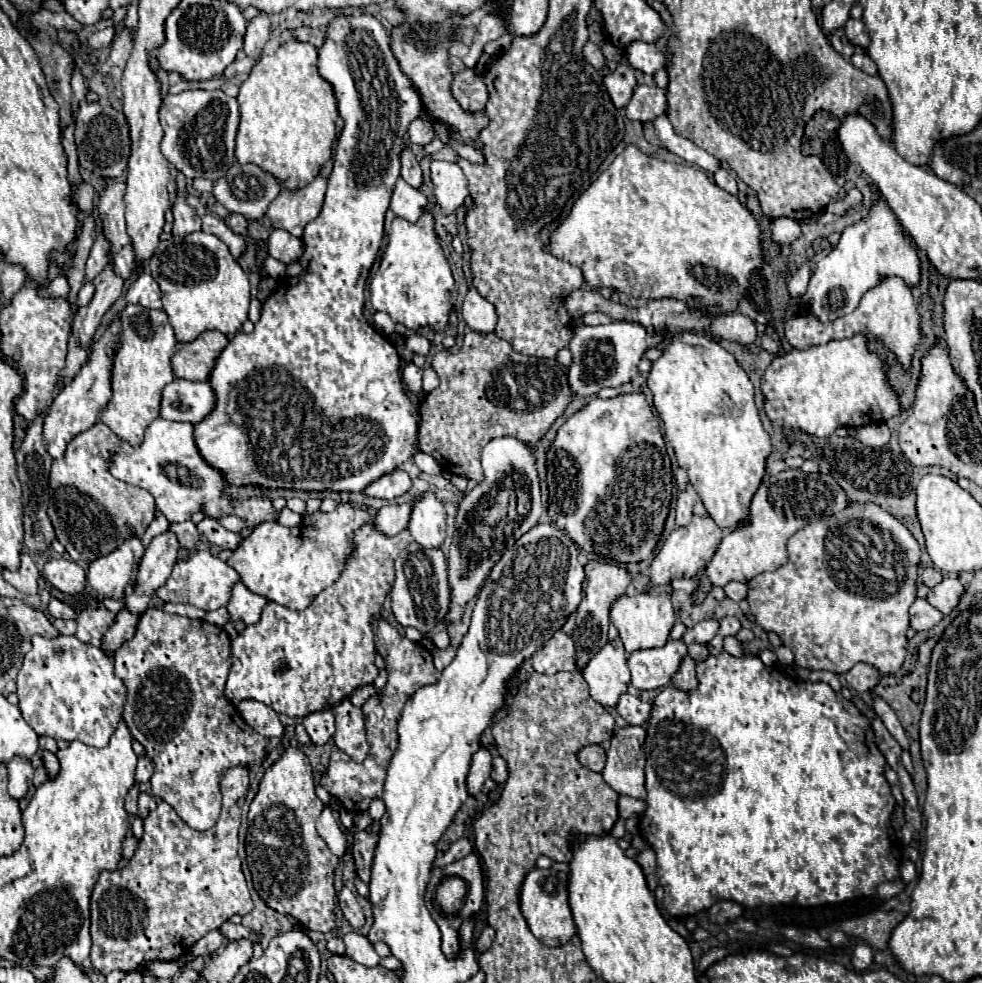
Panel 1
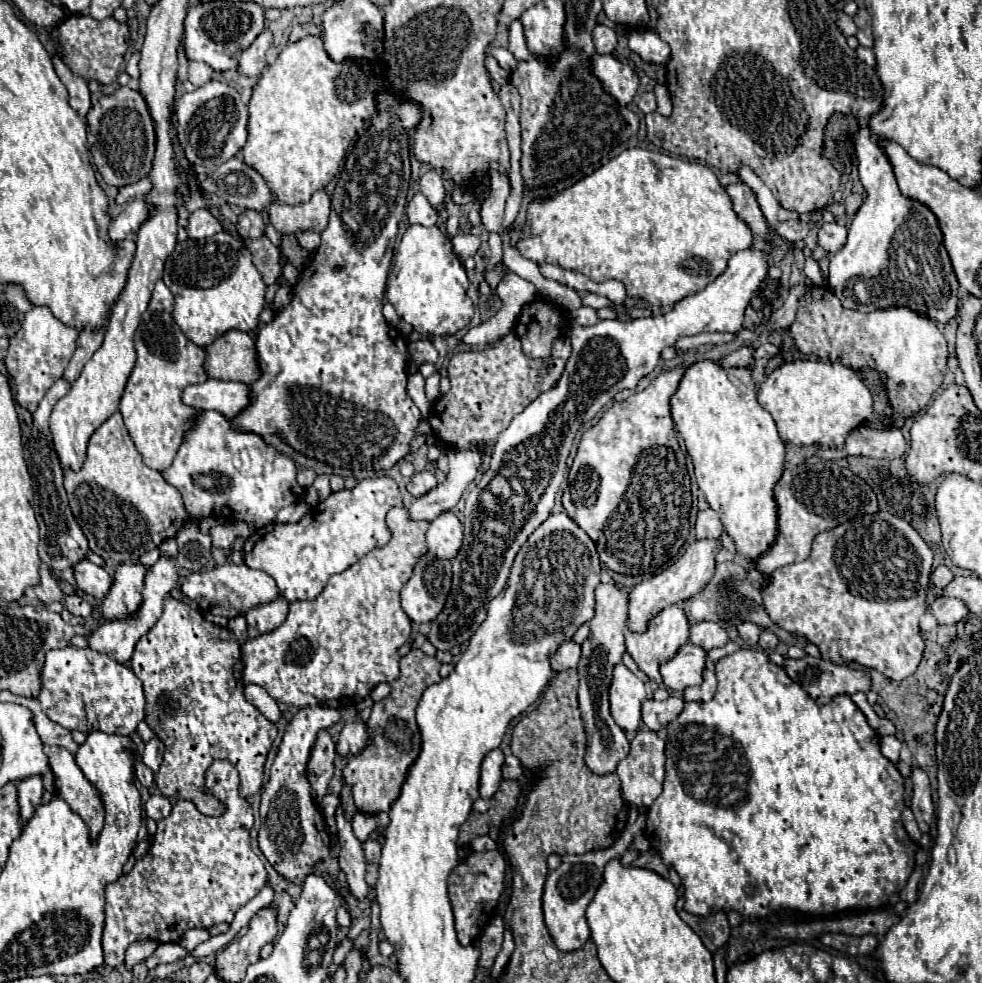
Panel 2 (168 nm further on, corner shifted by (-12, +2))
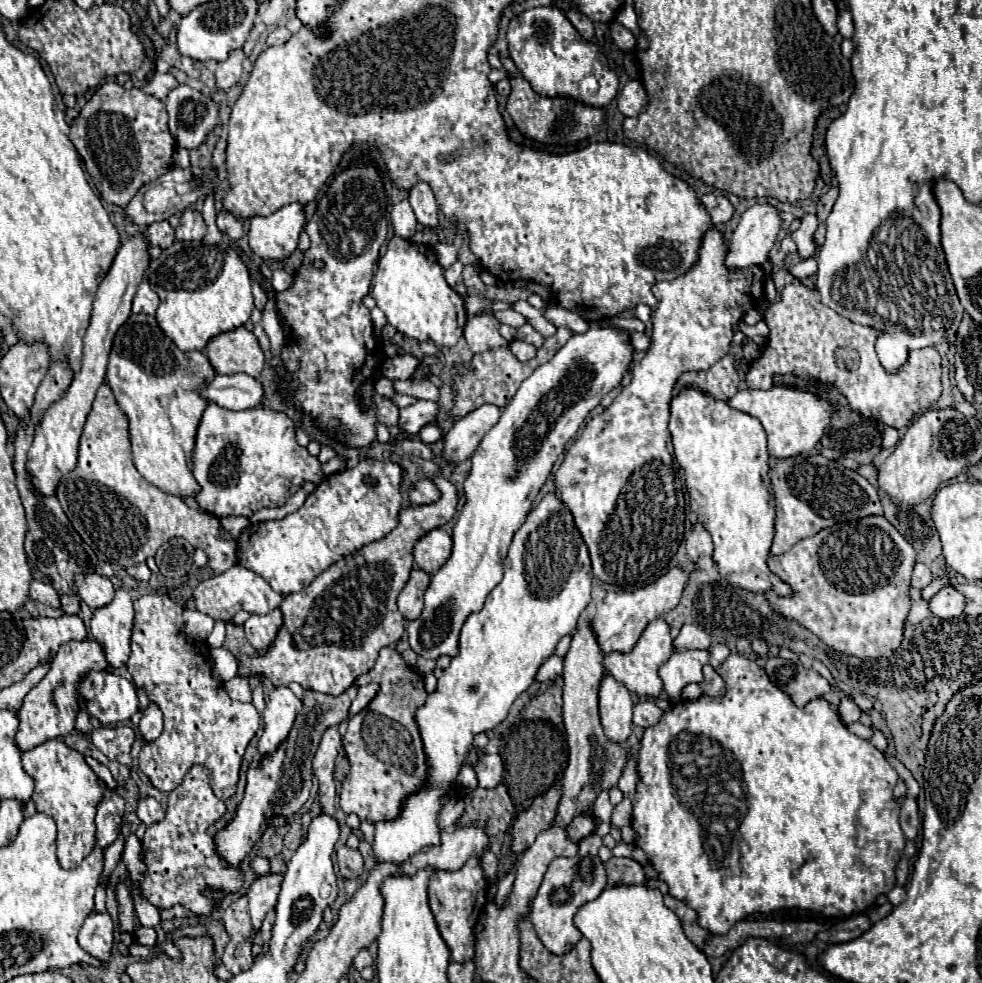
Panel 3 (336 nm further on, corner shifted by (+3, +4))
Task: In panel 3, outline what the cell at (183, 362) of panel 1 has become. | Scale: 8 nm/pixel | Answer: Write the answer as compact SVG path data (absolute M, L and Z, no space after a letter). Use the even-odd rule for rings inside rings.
M244 326L214 336L206 344L204 354L218 374L244 372L256 378L264 368L264 352L258 346L256 336Z

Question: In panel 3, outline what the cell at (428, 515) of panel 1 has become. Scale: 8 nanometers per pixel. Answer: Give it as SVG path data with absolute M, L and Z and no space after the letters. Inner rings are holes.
M434 528L414 544L414 562L428 574L436 572L452 552L452 538L444 528Z

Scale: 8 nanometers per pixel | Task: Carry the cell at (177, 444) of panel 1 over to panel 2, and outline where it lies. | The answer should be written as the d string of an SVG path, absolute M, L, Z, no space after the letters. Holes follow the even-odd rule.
M215 410L201 412L195 416L193 428L187 432L173 464L163 472L163 478L183 494L185 508L189 510L191 516L195 518L217 516L217 518L225 518L231 522L243 520L255 526L265 526L265 524L275 522L275 516L281 508L303 500L305 488L297 484L295 476L297 476L297 464L289 456L269 446L263 440L263 436L235 428L227 416Z

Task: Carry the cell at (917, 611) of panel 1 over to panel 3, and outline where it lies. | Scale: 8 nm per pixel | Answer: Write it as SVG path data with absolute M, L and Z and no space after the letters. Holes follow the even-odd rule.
M950 586L930 600L930 612L938 618L958 618L964 610L964 596Z

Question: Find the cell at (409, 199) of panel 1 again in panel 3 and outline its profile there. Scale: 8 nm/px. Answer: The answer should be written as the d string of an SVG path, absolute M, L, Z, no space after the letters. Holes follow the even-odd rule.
M402 200L402 202L394 204L390 220L392 220L394 232L400 234L402 238L408 238L408 240L414 236L414 232L418 228L418 220L416 220L414 210L412 210L412 206L410 206L408 200Z

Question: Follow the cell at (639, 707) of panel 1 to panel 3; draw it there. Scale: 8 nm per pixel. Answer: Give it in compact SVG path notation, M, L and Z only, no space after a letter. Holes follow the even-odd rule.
M640 700L636 706L634 706L634 724L636 726L642 726L642 728L648 728L648 726L654 726L660 716L664 714L662 708L658 708L654 704L654 700Z

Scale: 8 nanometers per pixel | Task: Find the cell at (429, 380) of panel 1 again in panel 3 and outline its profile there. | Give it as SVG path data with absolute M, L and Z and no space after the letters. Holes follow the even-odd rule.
M414 378L412 380L396 380L394 386L400 394L410 394L414 398L432 400L432 402L438 400L438 388L430 380L414 380Z

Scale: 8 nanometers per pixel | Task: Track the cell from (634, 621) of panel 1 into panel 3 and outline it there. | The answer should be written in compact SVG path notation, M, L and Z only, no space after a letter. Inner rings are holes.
M656 618L646 626L640 640L634 644L632 652L628 652L628 654L608 652L606 658L604 658L604 666L630 692L636 692L638 696L658 696L662 692L662 682L658 678L658 668L670 658L672 652L674 652L674 646L672 646L672 636L670 636L670 626L666 624L664 618Z

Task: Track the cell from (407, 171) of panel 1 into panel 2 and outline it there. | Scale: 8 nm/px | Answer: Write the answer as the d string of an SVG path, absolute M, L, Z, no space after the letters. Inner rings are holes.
M429 170L427 174L423 174L419 180L419 186L435 210L441 210L445 206L445 186L437 170Z

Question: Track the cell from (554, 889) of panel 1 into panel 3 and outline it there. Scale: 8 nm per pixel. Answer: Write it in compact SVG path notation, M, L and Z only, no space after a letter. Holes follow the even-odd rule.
M590 834L588 838L580 840L578 854L574 858L556 858L546 874L544 880L532 900L530 920L534 924L534 930L540 938L540 942L552 952L552 954L566 954L576 946L576 942L582 938L580 930L574 926L572 918L578 912L580 906L600 896L600 890L606 886L606 872L604 864L598 858L598 848L602 846L602 838L598 834Z

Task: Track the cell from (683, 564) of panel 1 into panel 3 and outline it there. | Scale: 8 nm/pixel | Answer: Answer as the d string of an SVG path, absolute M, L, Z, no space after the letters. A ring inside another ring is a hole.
M672 566L664 576L660 576L658 580L650 582L644 588L636 588L630 592L608 592L606 598L596 604L596 616L592 618L592 626L596 630L600 650L604 654L610 650L618 650L618 652L632 650L648 622L678 606L686 580L688 580L688 572L680 566Z

